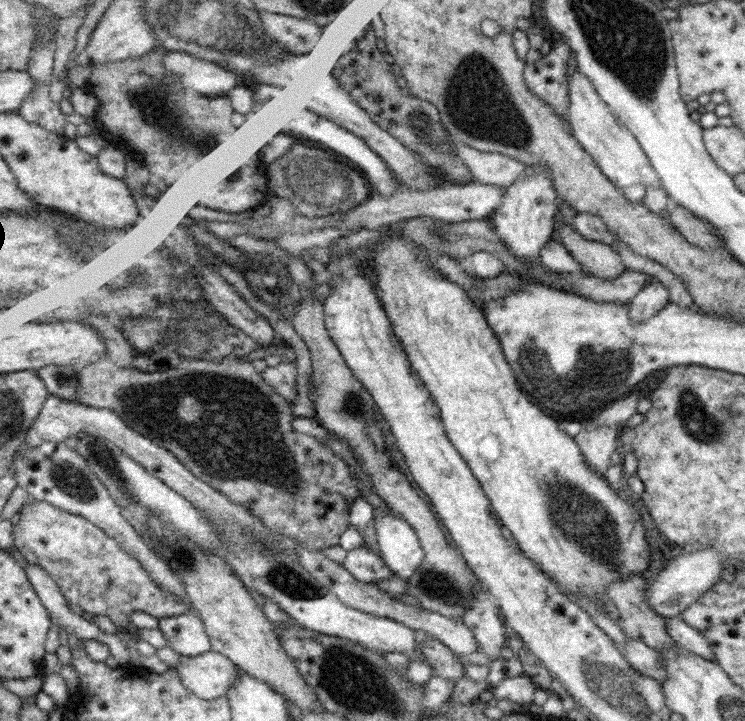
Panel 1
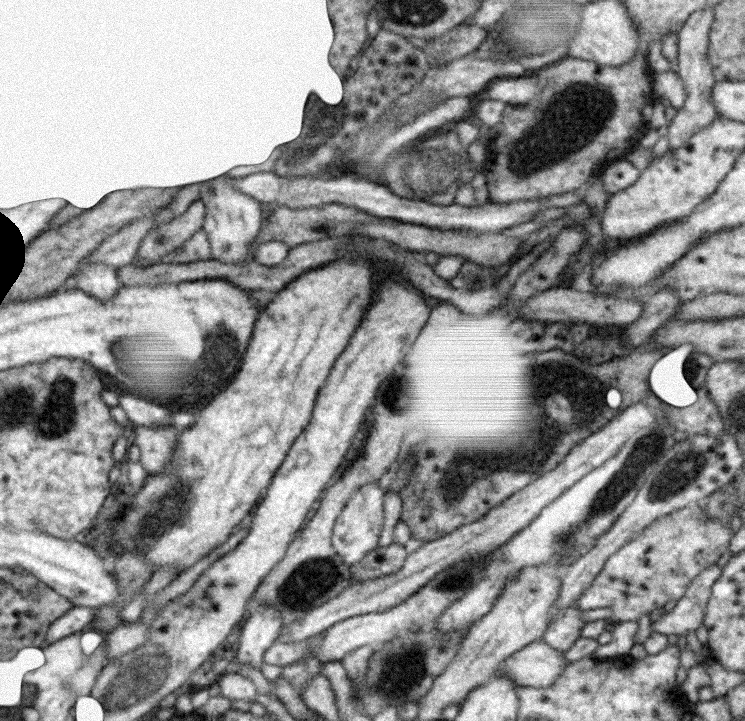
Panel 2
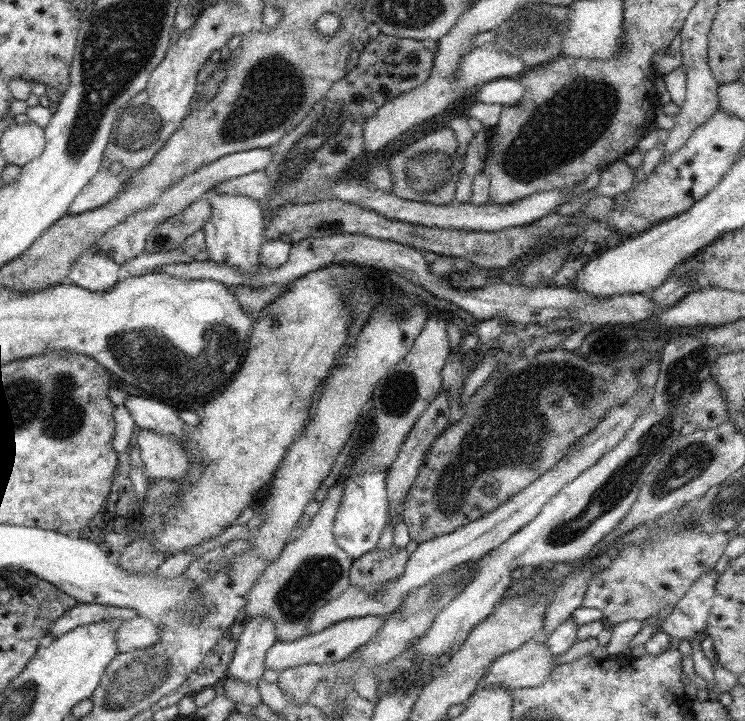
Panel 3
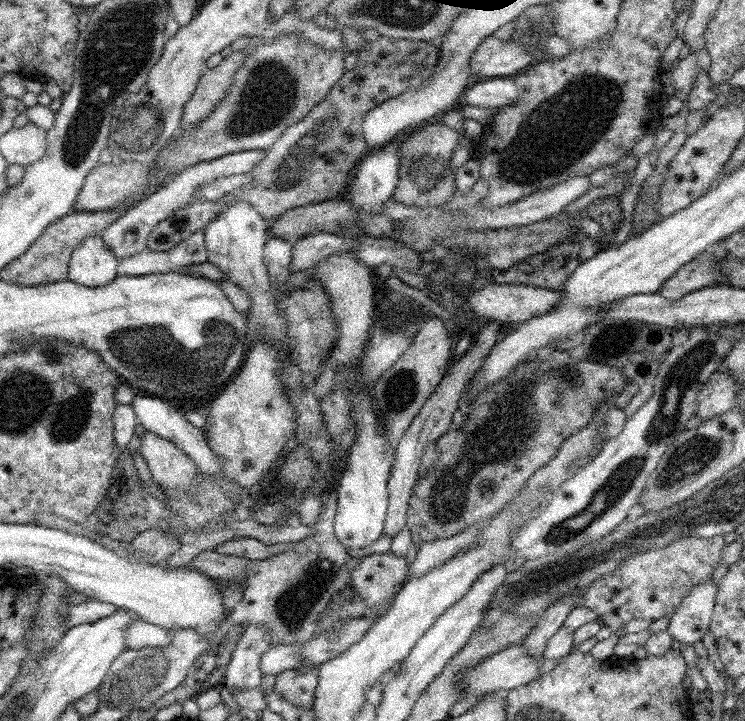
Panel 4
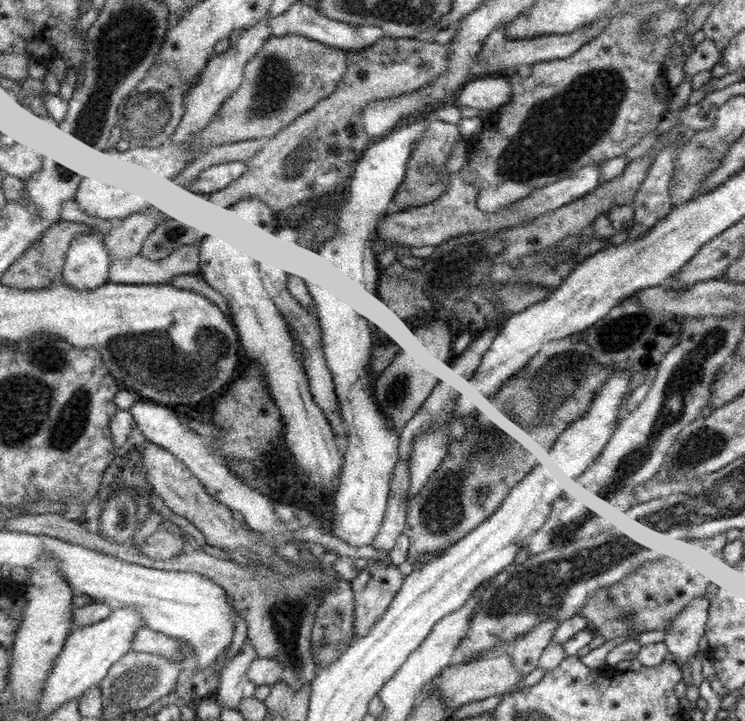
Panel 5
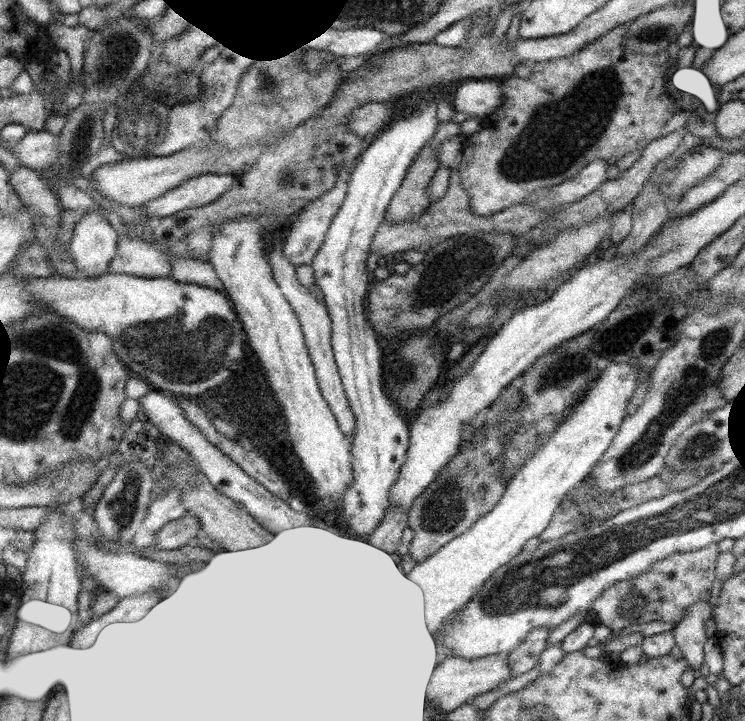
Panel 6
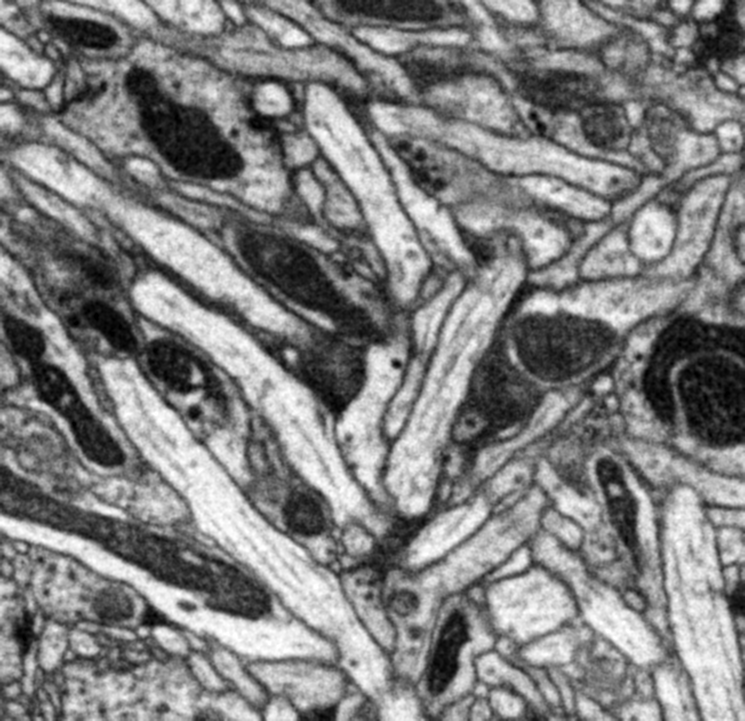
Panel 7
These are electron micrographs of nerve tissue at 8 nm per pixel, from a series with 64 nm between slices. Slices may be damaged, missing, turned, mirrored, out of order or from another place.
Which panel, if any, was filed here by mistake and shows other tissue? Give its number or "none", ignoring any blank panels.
none

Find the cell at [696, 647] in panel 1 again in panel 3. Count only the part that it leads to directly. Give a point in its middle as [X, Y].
[84, 614]

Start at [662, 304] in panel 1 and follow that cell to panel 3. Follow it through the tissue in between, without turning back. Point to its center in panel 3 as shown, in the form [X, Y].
[98, 273]

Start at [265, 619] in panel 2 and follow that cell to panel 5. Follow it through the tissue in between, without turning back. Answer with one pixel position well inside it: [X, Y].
[233, 686]

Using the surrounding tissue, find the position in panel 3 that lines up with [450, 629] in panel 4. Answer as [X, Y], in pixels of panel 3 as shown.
[450, 629]

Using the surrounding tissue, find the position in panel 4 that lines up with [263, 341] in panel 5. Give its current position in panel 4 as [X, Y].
[269, 332]

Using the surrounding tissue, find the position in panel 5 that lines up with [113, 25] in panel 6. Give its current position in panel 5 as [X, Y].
[121, 12]

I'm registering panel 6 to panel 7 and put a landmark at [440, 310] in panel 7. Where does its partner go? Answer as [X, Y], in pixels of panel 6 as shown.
[304, 310]

